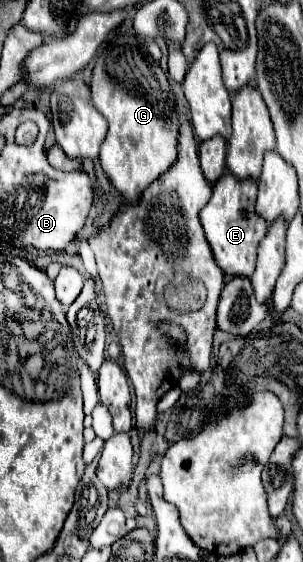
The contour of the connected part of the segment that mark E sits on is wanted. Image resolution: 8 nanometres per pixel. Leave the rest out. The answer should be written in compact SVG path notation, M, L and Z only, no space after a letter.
M224 173L212 189L212 199L206 203L206 207L200 209L204 237L212 249L216 265L220 265L220 269L228 277L250 277L256 267L258 245L268 229L266 223L254 211L256 193L258 185L254 181L238 181L234 175Z

